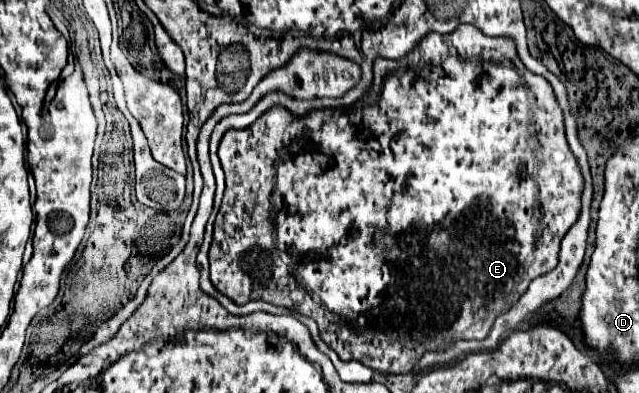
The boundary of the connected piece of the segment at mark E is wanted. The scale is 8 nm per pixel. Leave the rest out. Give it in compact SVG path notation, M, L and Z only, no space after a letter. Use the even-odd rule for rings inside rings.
M461 24L451 34L435 34L435 32L433 36L427 34L421 42L417 42L413 52L409 52L405 58L399 60L377 58L373 68L381 76L383 84L379 98L371 104L361 102L353 108L337 110L341 114L325 122L319 130L309 130L307 126L303 128L299 124L299 118L295 118L285 108L271 108L269 112L259 116L249 128L227 130L219 144L219 160L225 170L227 188L215 220L215 234L209 250L213 286L239 306L247 304L249 300L265 300L275 306L285 306L289 310L297 310L305 316L311 316L319 324L321 338L337 352L337 356L343 362L357 360L385 374L407 374L413 370L413 366L425 352L447 350L457 340L473 340L473 338L483 340L485 336L489 336L495 318L517 304L517 300L527 290L532 279L557 266L561 238L577 222L581 214L581 192L583 192L581 168L567 144L563 110L559 108L557 98L553 96L553 88L545 80L533 86L533 96L537 96L537 112L533 112L529 98L531 90L525 84L523 76L517 72L517 68L509 64L509 60L517 64L517 68L525 68L517 56L515 42L511 38L503 36L489 38L473 24ZM453 50L459 56L449 56ZM469 56L485 56L485 60L481 58L475 60ZM535 124L537 124L537 136L533 136Z

